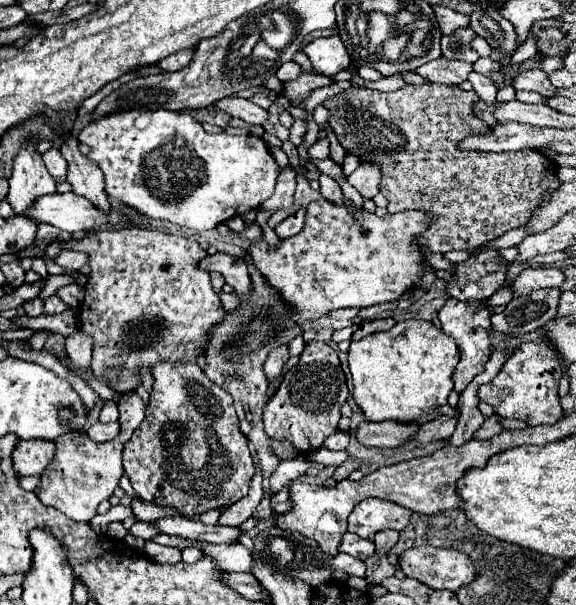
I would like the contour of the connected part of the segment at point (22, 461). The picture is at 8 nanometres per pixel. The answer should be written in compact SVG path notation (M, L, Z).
M43 439L19 441L13 451L13 469L17 475L41 475L53 461L55 443Z

